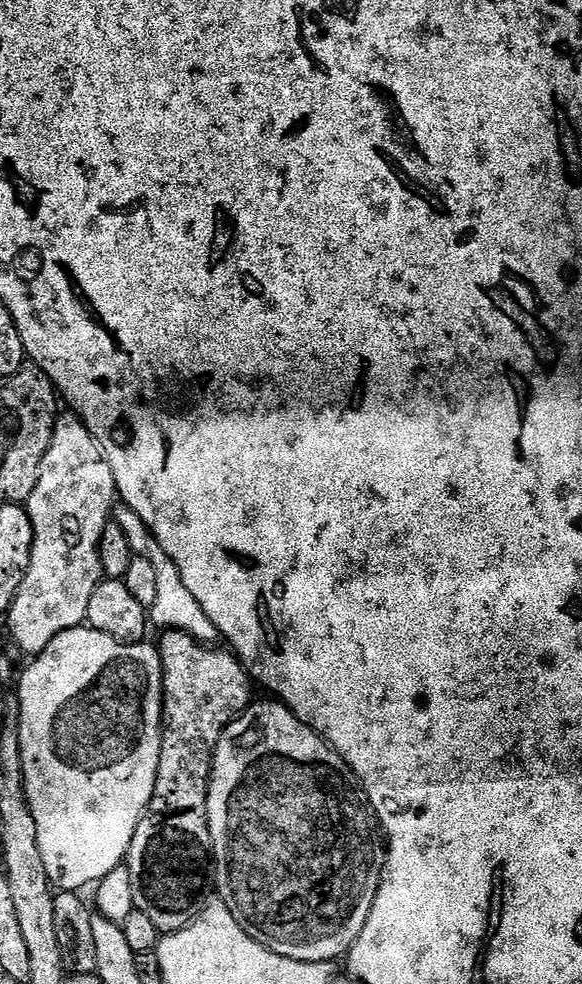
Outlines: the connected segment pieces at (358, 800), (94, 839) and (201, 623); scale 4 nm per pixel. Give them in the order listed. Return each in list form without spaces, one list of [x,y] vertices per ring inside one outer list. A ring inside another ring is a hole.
[[[283,703],[249,704],[245,712],[226,726],[220,735],[216,753],[212,759],[212,779],[208,781],[208,829],[212,839],[212,858],[214,861],[214,888],[219,899],[234,914],[238,926],[254,938],[262,946],[274,950],[274,954],[282,954],[286,958],[294,958],[302,962],[335,961],[351,949],[352,943],[362,934],[362,926],[374,906],[374,898],[378,894],[380,876],[384,873],[386,859],[386,840],[382,835],[376,812],[372,809],[370,798],[364,792],[364,785],[353,774],[345,760],[333,750],[328,741],[323,740],[313,728],[307,728]]]
[[[87,626],[71,628],[58,634],[58,638],[54,638],[54,642],[50,642],[50,646],[46,646],[46,650],[42,650],[39,656],[29,663],[32,665],[20,676],[18,697],[21,708],[20,738],[25,794],[38,830],[38,848],[42,852],[53,889],[79,893],[84,890],[80,888],[86,887],[87,884],[95,885],[102,878],[106,878],[110,870],[121,867],[130,850],[134,830],[138,830],[138,822],[144,817],[144,813],[148,811],[148,803],[152,801],[164,733],[164,671],[159,647],[155,643],[148,643],[123,644],[110,638],[110,634],[102,634]]]
[[[120,506],[115,509],[114,523],[122,526],[122,530],[126,530],[126,538],[130,538],[130,546],[135,555],[145,556],[150,562],[154,562],[154,574],[158,574],[158,598],[154,598],[154,606],[150,609],[151,623],[155,627],[157,624],[160,630],[189,632],[195,640],[201,642],[215,641],[212,639],[217,639],[218,633],[214,622],[210,622],[206,610],[198,606],[198,598],[194,598],[194,594],[186,590],[186,582],[182,582],[182,574],[178,574],[178,566],[174,566],[166,550],[162,550],[158,538],[154,538],[146,522],[142,522],[142,518],[138,518],[138,514],[134,514],[132,508]]]

